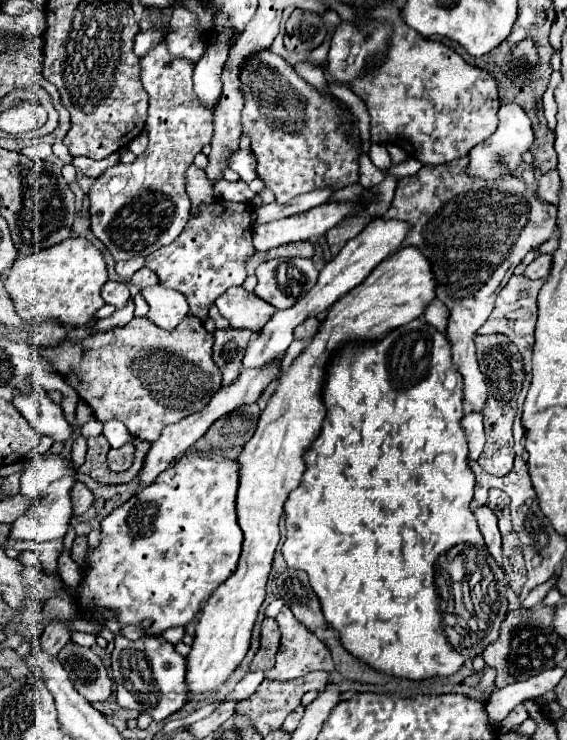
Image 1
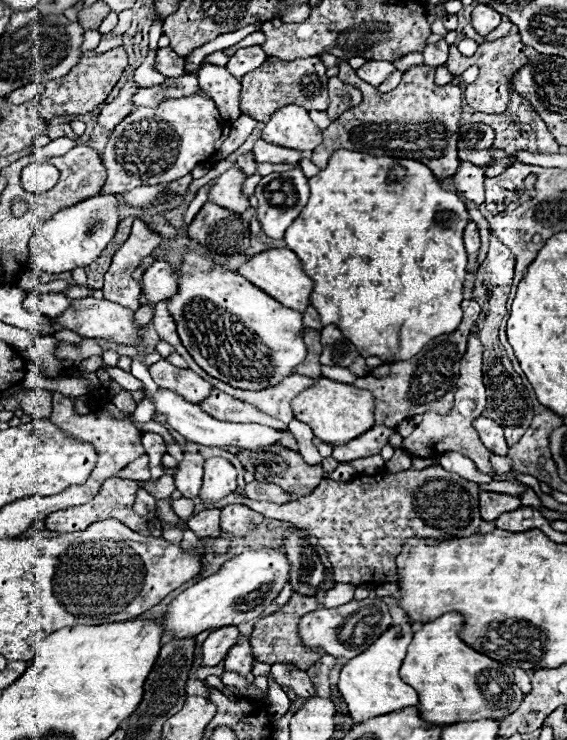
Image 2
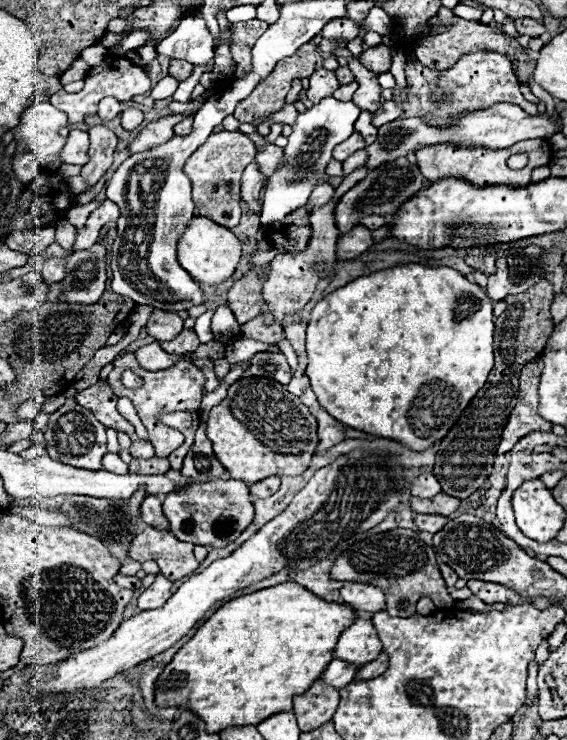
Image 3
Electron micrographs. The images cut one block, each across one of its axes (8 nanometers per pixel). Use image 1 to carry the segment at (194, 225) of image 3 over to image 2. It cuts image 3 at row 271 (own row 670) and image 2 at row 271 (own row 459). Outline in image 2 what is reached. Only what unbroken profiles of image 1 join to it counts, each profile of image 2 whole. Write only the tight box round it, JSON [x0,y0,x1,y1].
[238,248,314,312]

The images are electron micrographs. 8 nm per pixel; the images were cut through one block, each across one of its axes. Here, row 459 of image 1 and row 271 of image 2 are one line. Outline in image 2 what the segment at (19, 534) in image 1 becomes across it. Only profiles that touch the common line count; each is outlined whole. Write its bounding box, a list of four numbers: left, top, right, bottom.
[28,192,120,274]

